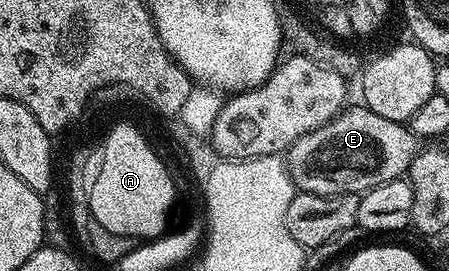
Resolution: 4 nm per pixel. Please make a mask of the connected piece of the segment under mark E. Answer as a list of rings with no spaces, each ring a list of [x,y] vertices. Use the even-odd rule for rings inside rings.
[[[367,106],[351,107],[327,121],[327,125],[299,137],[299,141],[289,147],[287,166],[298,192],[360,196],[408,172],[419,150],[417,136],[406,124],[387,121],[387,117],[371,113]]]

